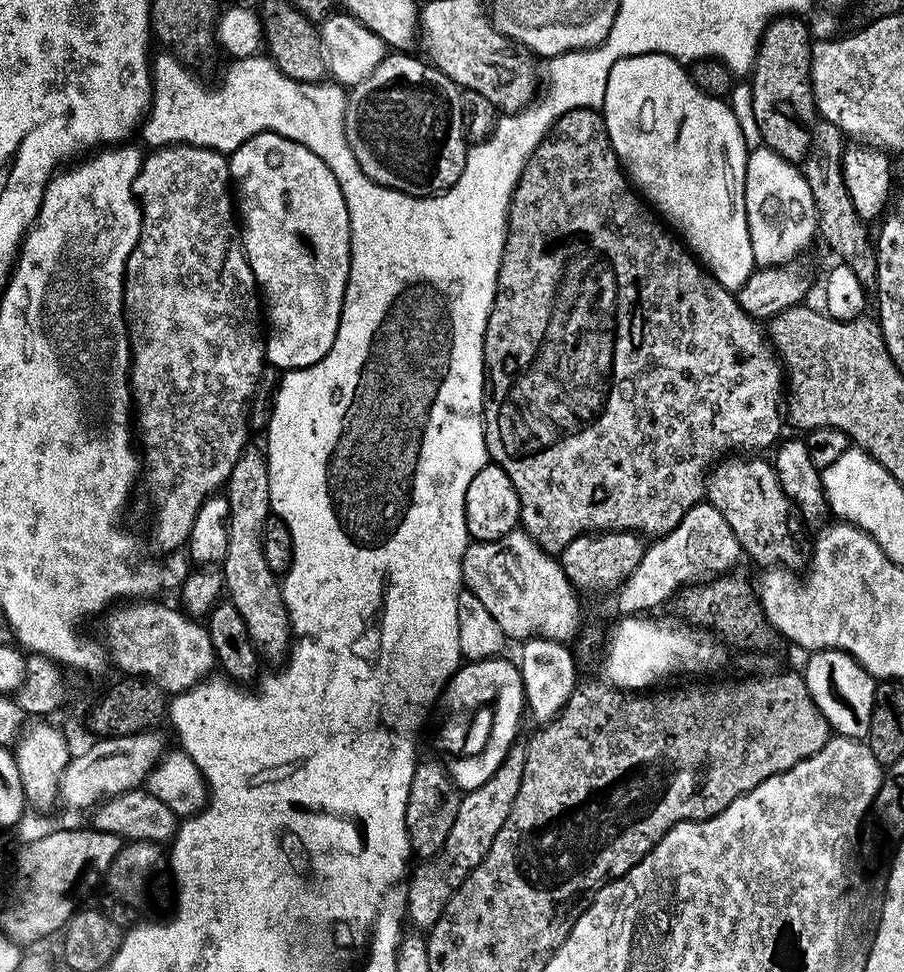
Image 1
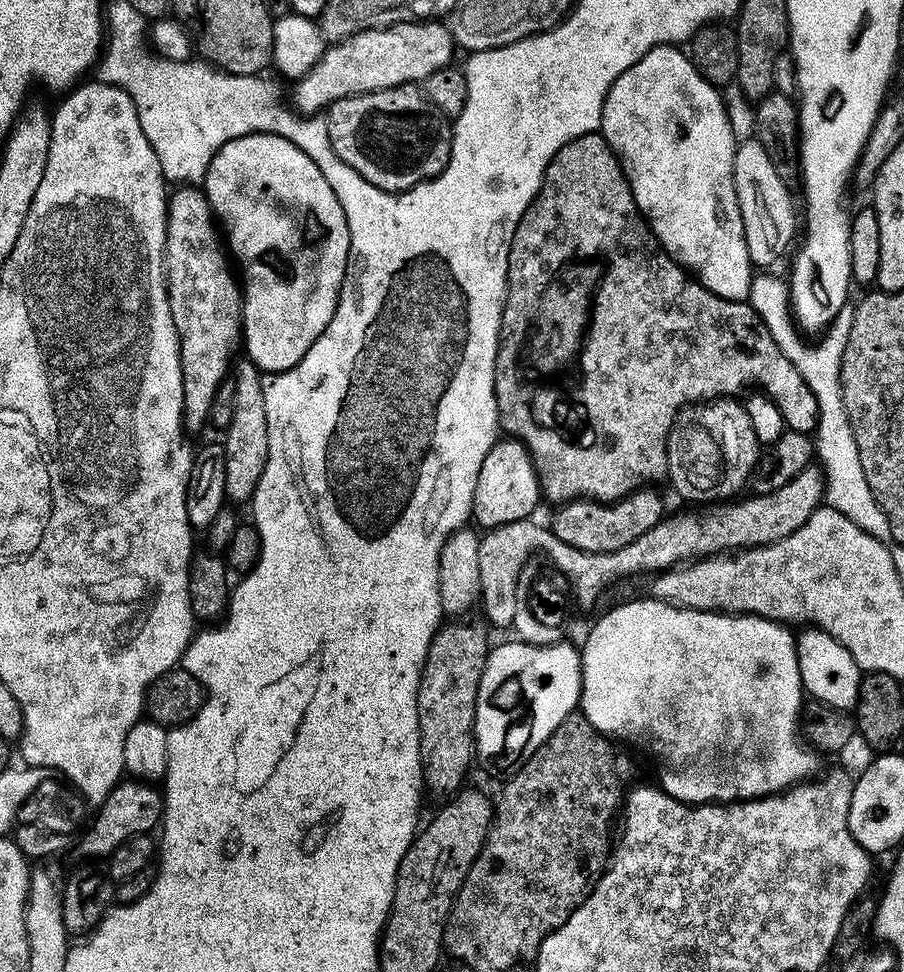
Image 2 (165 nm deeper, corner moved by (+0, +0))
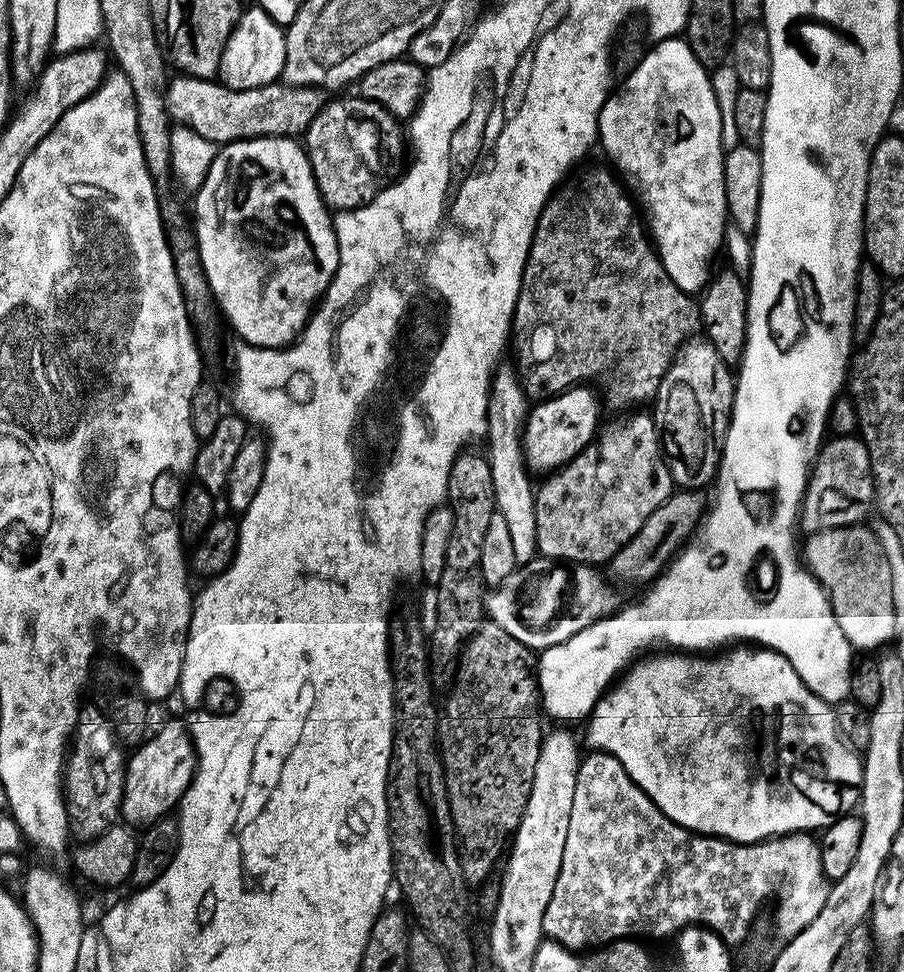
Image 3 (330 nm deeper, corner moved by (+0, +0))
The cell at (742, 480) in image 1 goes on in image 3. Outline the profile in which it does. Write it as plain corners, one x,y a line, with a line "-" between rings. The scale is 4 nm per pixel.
696,338
677,352
676,359
666,370
656,391
650,415
660,432
660,447
664,449
664,459
668,462
673,485
681,489
700,490
705,487
703,484
713,483
716,465
720,463
720,444
717,440
726,434
728,419
732,416
734,372
728,368
731,368
729,361
724,360
707,339

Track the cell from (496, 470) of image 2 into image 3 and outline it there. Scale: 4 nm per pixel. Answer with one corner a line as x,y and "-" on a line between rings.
592,386
568,388
557,396
533,403
527,409
522,429
524,462
529,473
551,474
580,455
598,435
601,427
600,404
602,408
601,397

